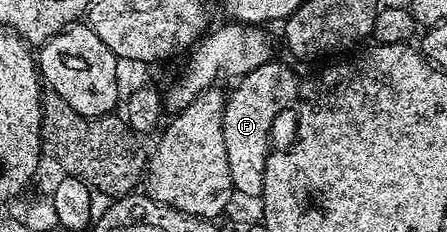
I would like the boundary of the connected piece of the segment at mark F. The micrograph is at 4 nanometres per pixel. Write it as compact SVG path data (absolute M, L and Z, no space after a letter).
M271 60L251 72L247 72L236 83L233 91L228 91L223 112L223 144L227 144L227 164L231 168L231 184L238 195L245 198L260 199L263 192L263 178L267 172L267 160L271 153L269 141L273 138L273 125L277 117L299 98L299 77L285 62Z

